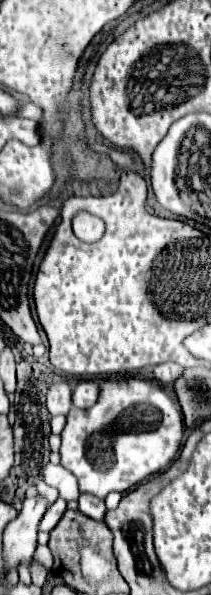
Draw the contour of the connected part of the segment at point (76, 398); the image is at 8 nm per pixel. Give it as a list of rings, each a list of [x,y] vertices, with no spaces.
[[[81,380],[73,392],[73,404],[77,408],[89,408],[91,404],[97,402],[97,396],[99,396],[99,384],[93,380]]]

